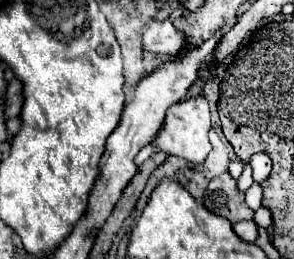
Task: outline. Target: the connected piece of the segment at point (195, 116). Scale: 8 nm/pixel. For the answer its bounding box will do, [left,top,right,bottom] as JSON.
[135,96,211,164]

